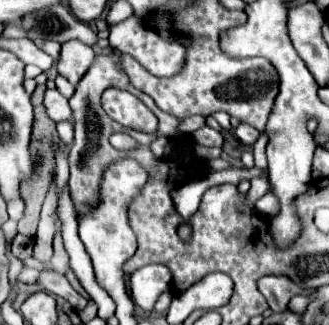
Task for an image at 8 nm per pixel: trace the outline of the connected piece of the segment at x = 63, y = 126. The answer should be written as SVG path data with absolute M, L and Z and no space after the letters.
M59 121L59 123L57 123L57 131L59 131L59 137L61 137L67 145L71 145L71 141L73 141L73 123L71 123L71 121Z

